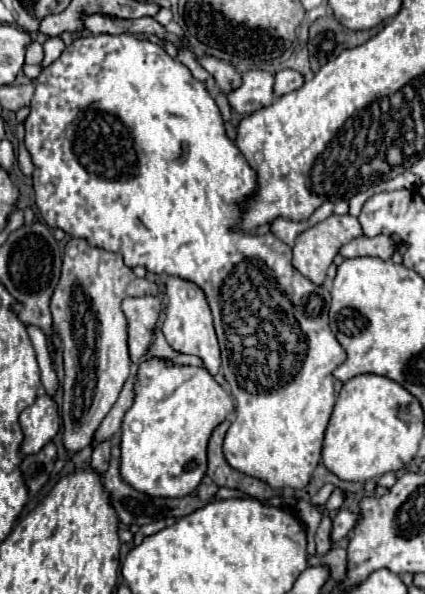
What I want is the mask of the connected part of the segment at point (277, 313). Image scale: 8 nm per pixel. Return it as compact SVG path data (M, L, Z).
M90 34L76 38L70 46L64 48L58 60L54 60L48 68L42 68L40 76L36 78L36 94L30 104L30 116L26 118L26 148L32 154L34 162L34 192L36 192L36 206L40 214L44 216L46 224L52 228L62 228L66 234L74 238L86 238L92 246L118 252L122 254L126 266L144 266L148 272L154 274L170 274L170 276L182 276L186 280L194 280L206 294L208 304L212 308L214 316L214 328L220 342L222 352L222 370L226 376L226 382L230 384L234 402L236 402L236 420L226 432L224 438L224 456L226 462L232 468L238 468L238 472L244 472L248 476L254 476L258 480L264 480L274 490L280 488L304 488L314 472L314 468L320 462L322 452L322 440L324 430L328 426L336 394L334 394L334 368L346 360L346 352L342 352L342 346L338 340L334 340L334 334L328 326L328 308L330 308L330 292L324 286L312 284L308 278L304 278L294 266L292 266L292 248L286 246L282 240L272 236L270 232L266 236L250 236L244 232L234 230L234 224L242 216L242 202L254 194L256 190L256 172L250 168L242 152L236 148L232 140L226 138L224 120L220 116L220 110L212 96L206 92L206 86L196 80L190 70L170 58L166 50L150 40L140 40L134 34Z

